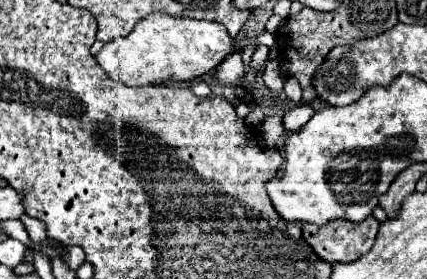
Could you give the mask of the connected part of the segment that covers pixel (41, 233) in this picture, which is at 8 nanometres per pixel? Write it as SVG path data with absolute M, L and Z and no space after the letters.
M21 215L21 221L25 223L25 227L27 227L27 233L29 233L29 237L31 237L31 241L33 241L33 243L47 239L45 223L41 223L39 219L35 219L35 217L29 217L29 215Z

